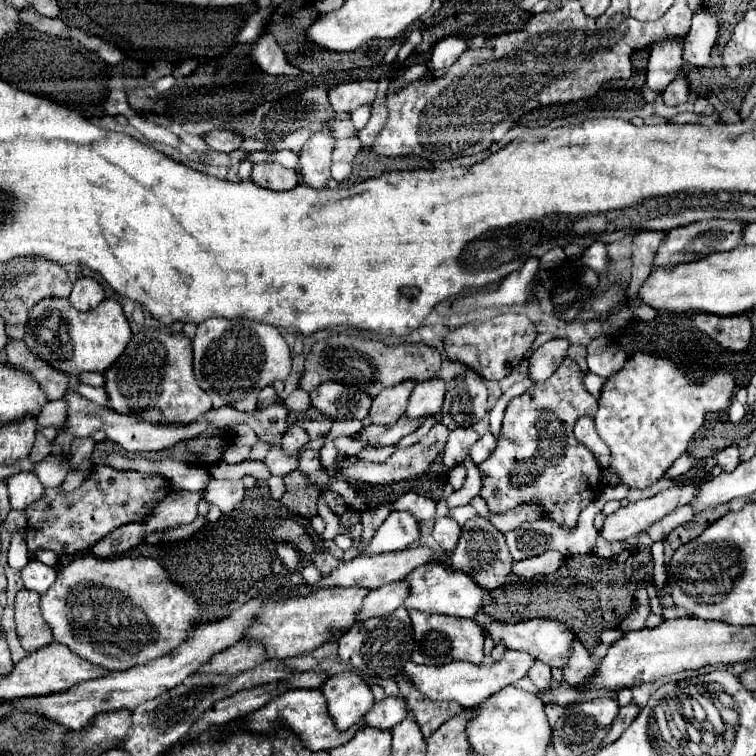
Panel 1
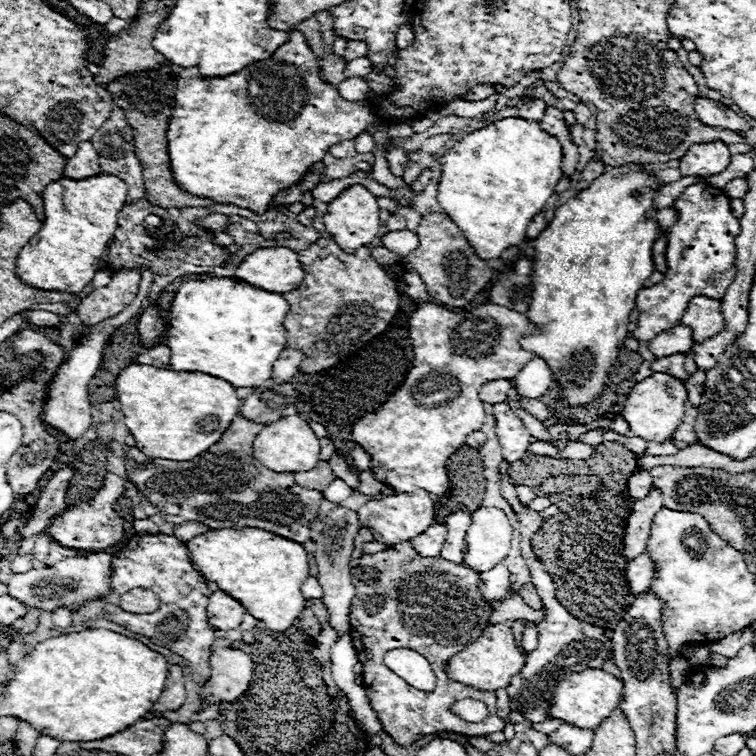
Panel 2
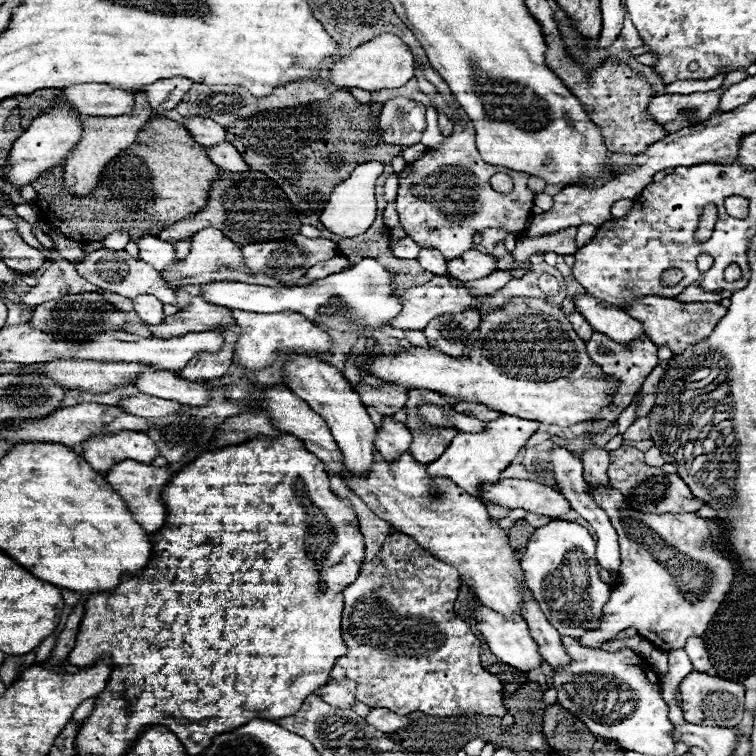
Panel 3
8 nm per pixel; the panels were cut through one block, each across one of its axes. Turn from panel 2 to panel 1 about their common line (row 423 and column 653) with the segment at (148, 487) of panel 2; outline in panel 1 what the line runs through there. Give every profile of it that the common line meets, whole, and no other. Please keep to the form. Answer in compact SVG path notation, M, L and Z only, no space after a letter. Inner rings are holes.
M636 234L632 242L632 277L628 284L627 293L630 298L630 306L638 306L637 292L640 284L646 282L652 266L652 256L658 248L658 244L664 240L664 234Z

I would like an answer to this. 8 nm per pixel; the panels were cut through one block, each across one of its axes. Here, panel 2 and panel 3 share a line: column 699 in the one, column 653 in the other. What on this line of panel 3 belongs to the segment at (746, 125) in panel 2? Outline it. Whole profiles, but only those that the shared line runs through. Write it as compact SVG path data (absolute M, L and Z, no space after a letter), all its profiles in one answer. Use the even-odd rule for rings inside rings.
M724 88L710 92L694 92L686 96L684 94L654 96L648 106L648 112L668 132L676 132L680 128L690 128L708 120L718 110L722 94Z

